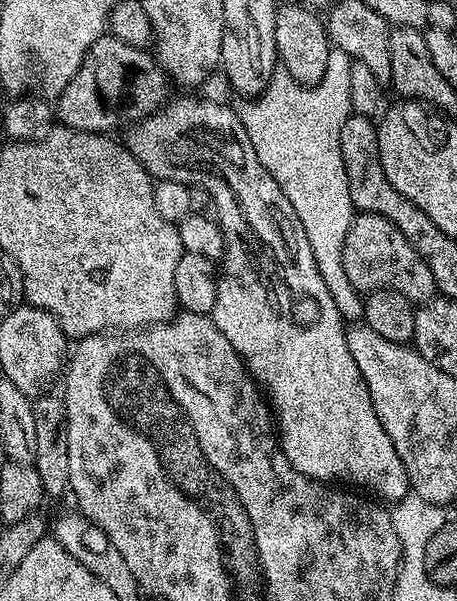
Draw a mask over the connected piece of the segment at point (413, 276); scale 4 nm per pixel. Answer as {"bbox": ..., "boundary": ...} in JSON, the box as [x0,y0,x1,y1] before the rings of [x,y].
{"bbox":[344,213,438,304],"boundary":[[[355,213],[352,224],[348,228],[348,236],[344,236],[344,273],[348,276],[348,280],[352,280],[352,288],[356,288],[363,296],[377,290],[391,290],[400,292],[400,296],[408,296],[408,300],[412,303],[421,304],[435,297],[438,288],[436,280],[432,280],[432,272],[428,264],[424,264],[416,248],[412,248],[412,244],[404,240],[400,228],[396,228],[392,220],[384,220],[384,216],[375,214]]]}

